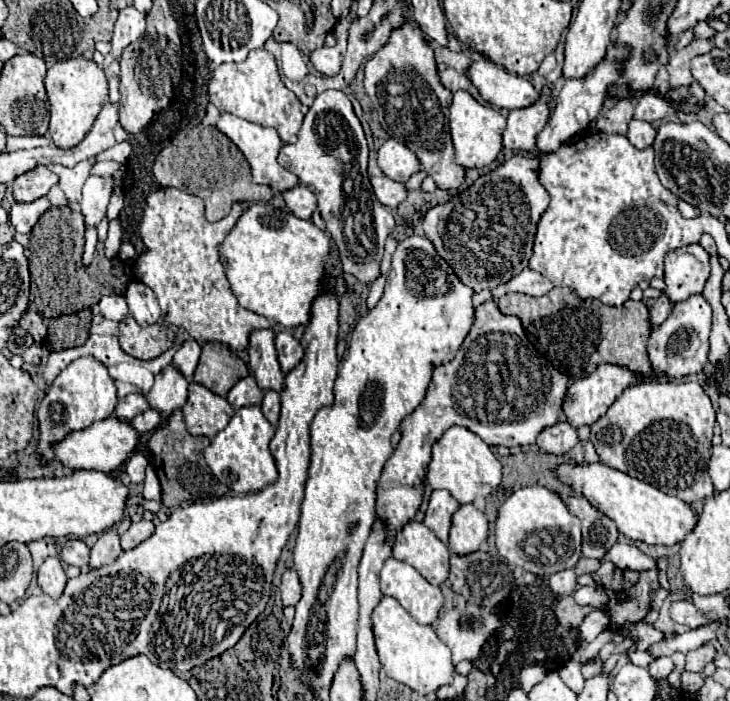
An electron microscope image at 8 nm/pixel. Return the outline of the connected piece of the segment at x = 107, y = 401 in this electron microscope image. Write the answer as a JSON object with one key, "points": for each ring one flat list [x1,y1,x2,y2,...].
{"points":[[93,356,77,358,71,362,51,384,49,392,39,404,37,410,37,420,39,420,39,444,37,444,37,458,43,460,55,460,53,448,49,444,57,444,63,440,67,434,75,430,89,428,95,420,109,418,115,410,117,404,117,388,113,378,109,376,107,368,97,362]]}

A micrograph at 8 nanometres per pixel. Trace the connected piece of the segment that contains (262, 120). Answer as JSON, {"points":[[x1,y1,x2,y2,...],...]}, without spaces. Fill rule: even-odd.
{"points":[[265,48,251,50,245,62,221,64,209,80,209,100,219,112,229,112,243,120,275,128,283,142,293,144,297,140,299,124,303,122,301,102,289,88,285,88,275,64,275,56]]}

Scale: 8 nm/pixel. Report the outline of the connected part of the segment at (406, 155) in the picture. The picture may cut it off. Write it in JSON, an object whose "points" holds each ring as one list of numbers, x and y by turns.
{"points":[[389,138,377,152,377,162,379,168,383,170,385,176,397,182,407,182,413,172,421,168,417,156,397,140]]}

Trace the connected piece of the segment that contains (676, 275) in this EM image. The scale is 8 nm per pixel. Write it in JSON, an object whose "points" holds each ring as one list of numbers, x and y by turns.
{"points":[[689,244,665,256,665,288,663,292,677,304,693,294,701,294,709,278,709,254,701,244]]}

